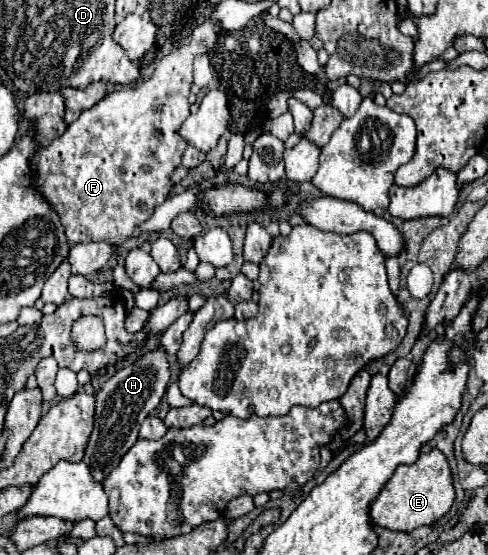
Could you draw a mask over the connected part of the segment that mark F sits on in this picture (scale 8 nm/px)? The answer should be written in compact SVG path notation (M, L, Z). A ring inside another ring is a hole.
M210 21L198 25L190 35L192 41L166 55L148 79L134 87L108 93L102 101L86 109L74 123L70 123L62 137L36 151L32 159L36 187L58 211L60 221L66 227L66 239L70 247L76 243L102 239L120 245L132 235L140 221L152 215L156 205L166 201L172 189L170 175L180 165L180 157L186 149L186 141L178 135L178 129L190 115L188 93L192 85L192 59L200 53L208 53L220 35L224 35L224 29Z

